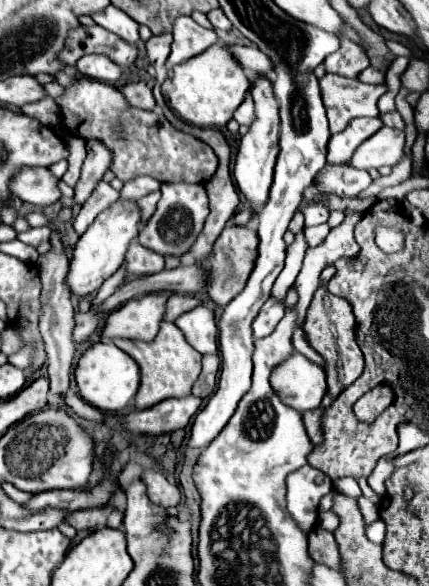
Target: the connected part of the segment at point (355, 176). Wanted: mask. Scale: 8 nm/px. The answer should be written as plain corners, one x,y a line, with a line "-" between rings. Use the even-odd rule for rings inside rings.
326,165
316,175
316,179
318,179
318,185
310,185
304,197
314,199
314,197
320,197
322,193
334,193
344,197
344,193
346,195
360,193
368,189
368,185
372,183
372,177
366,171
350,165

